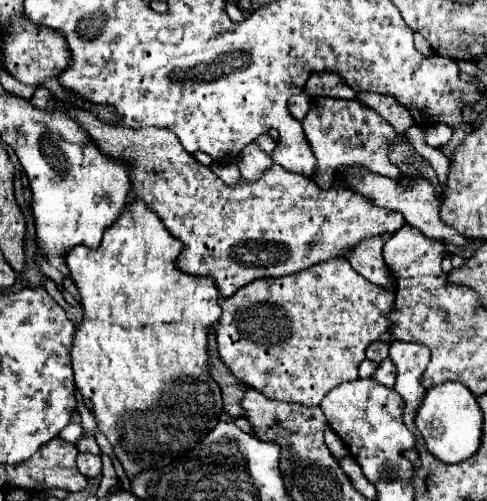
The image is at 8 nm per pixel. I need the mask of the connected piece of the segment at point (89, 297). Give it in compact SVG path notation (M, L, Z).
M130 202L124 210L124 214L118 218L116 224L112 224L102 238L100 248L90 250L84 246L76 246L66 254L66 266L70 268L70 278L76 284L80 292L80 302L84 306L84 318L82 324L76 328L74 334L74 344L72 344L72 368L76 376L76 386L80 388L84 402L88 410L92 410L94 420L100 428L100 432L110 440L114 456L122 462L124 472L134 478L146 470L160 468L164 464L170 464L180 456L180 450L190 450L196 446L196 442L202 438L202 434L208 434L220 420L222 414L222 394L218 384L212 380L210 374L210 356L208 356L208 328L218 322L220 318L220 306L218 306L218 290L212 280L200 278L200 276L190 276L184 274L176 268L176 258L180 254L182 246L180 242L170 236L170 232L164 228L160 218L144 206L144 202Z

